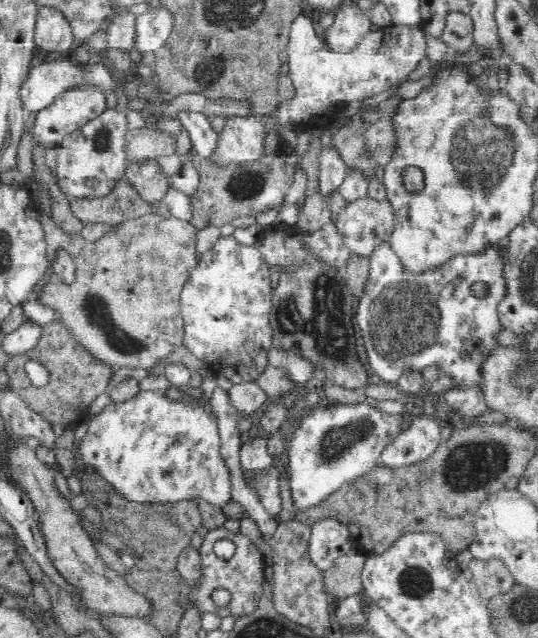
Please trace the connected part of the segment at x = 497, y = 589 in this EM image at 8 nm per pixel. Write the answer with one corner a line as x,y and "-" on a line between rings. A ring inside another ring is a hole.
500,556
473,557
468,568
473,575
471,581
477,586
479,595
484,600
506,594
513,586
518,585
508,564

